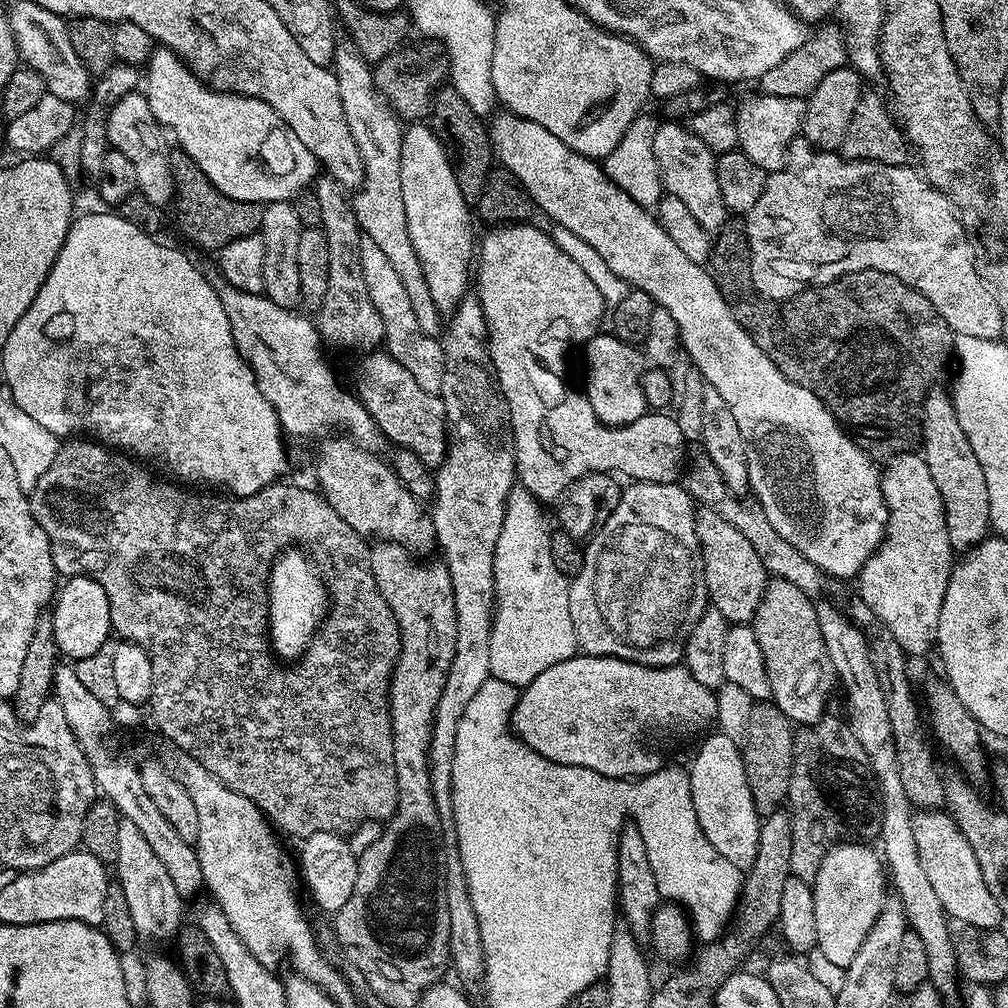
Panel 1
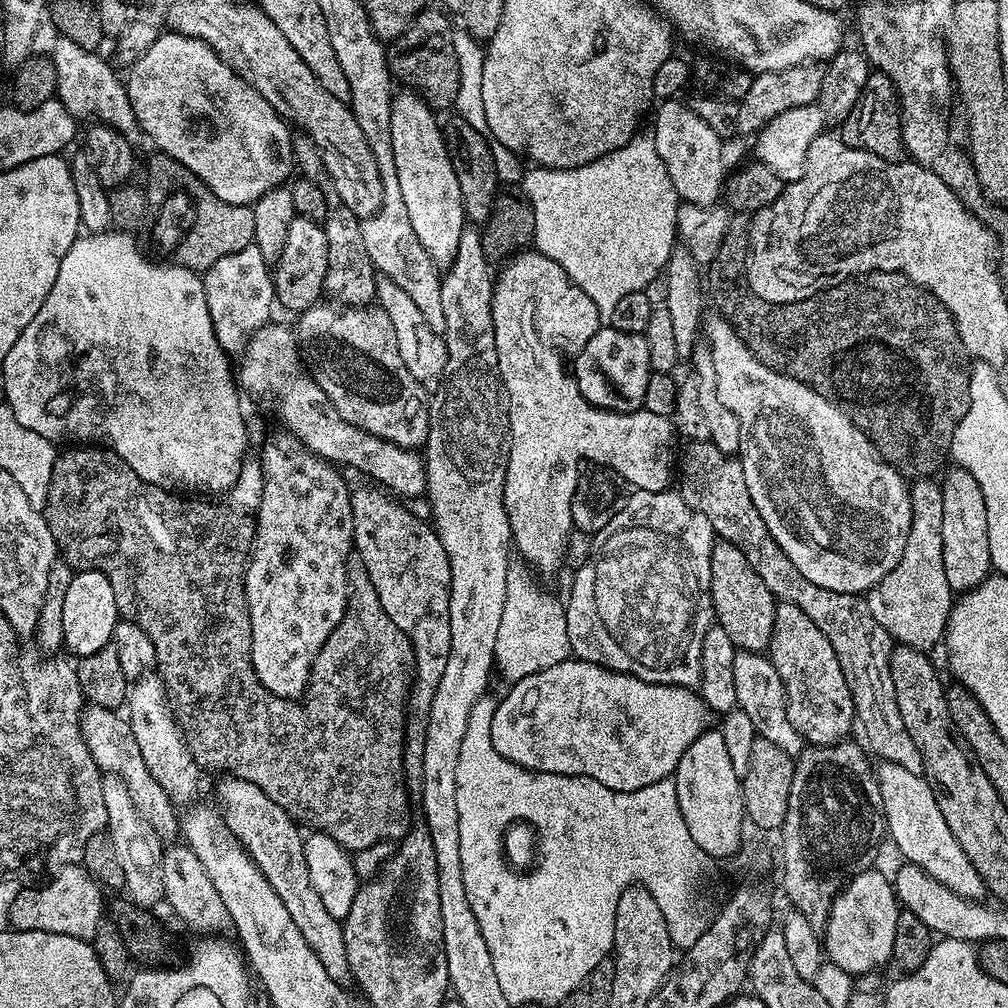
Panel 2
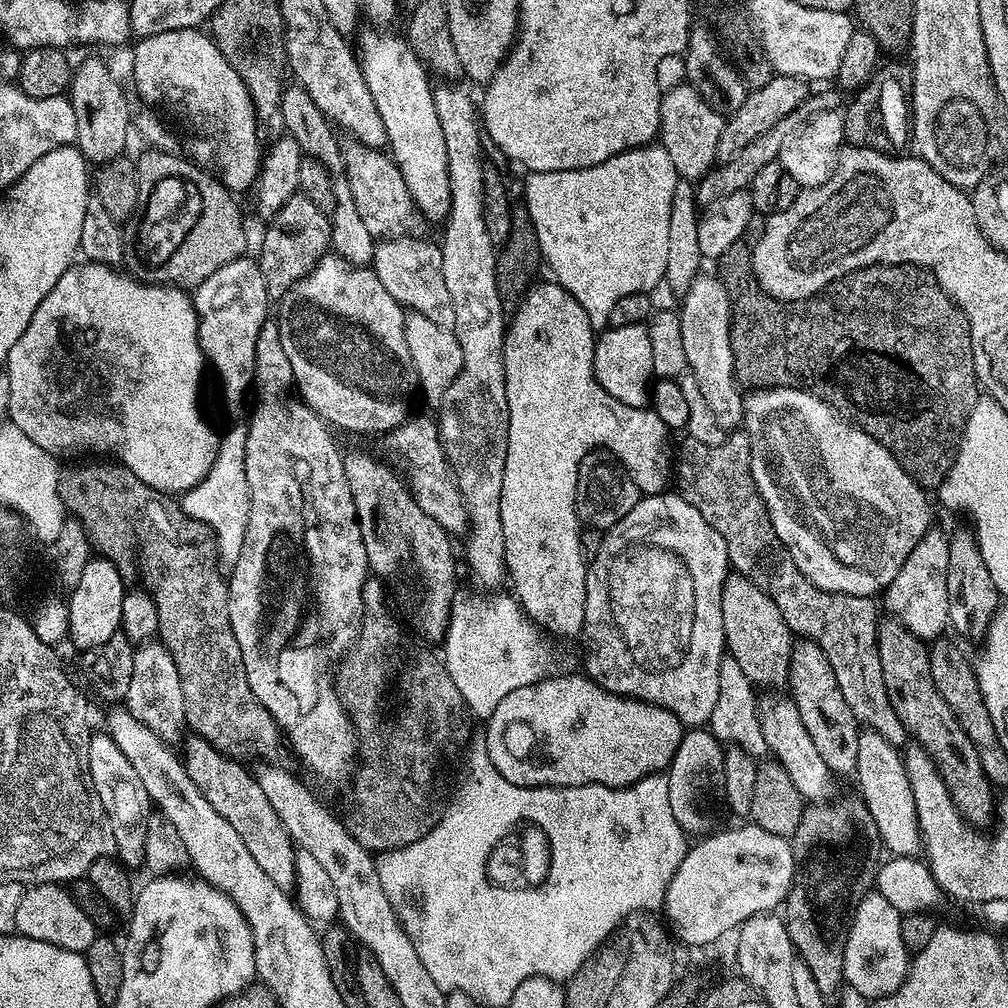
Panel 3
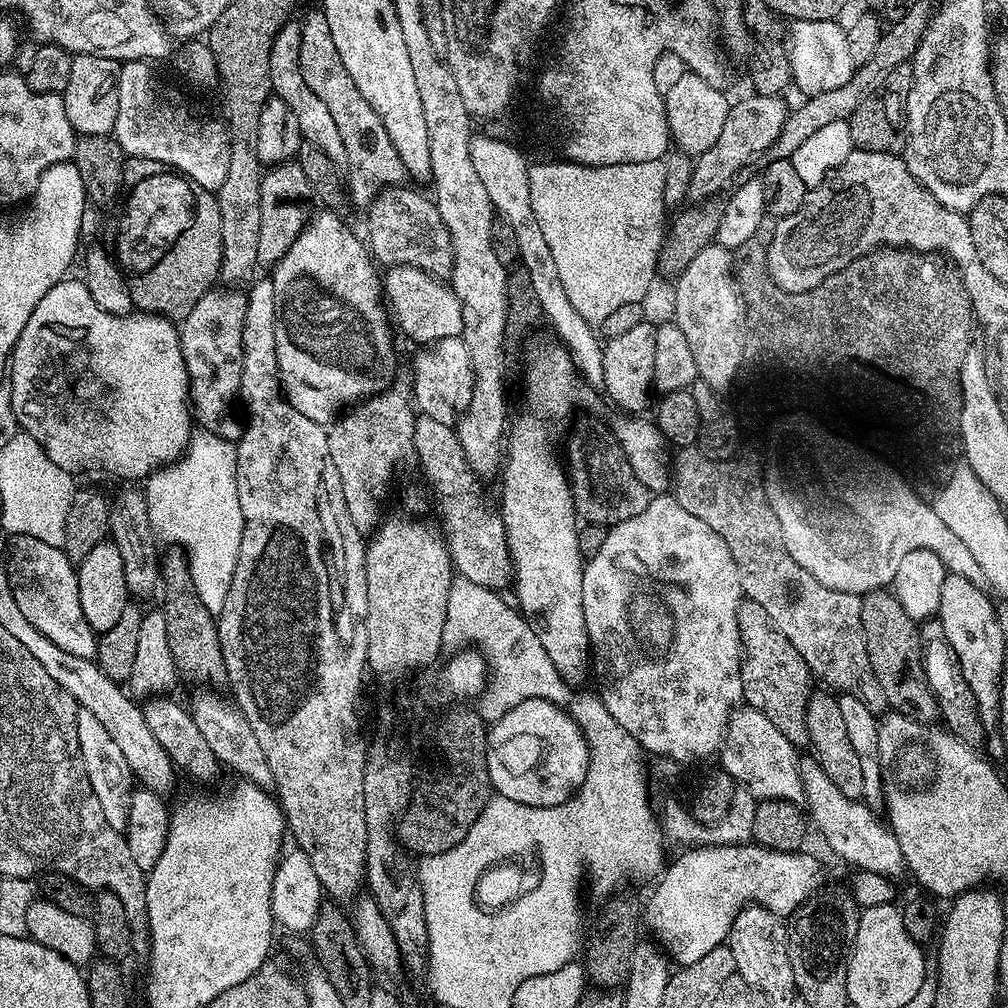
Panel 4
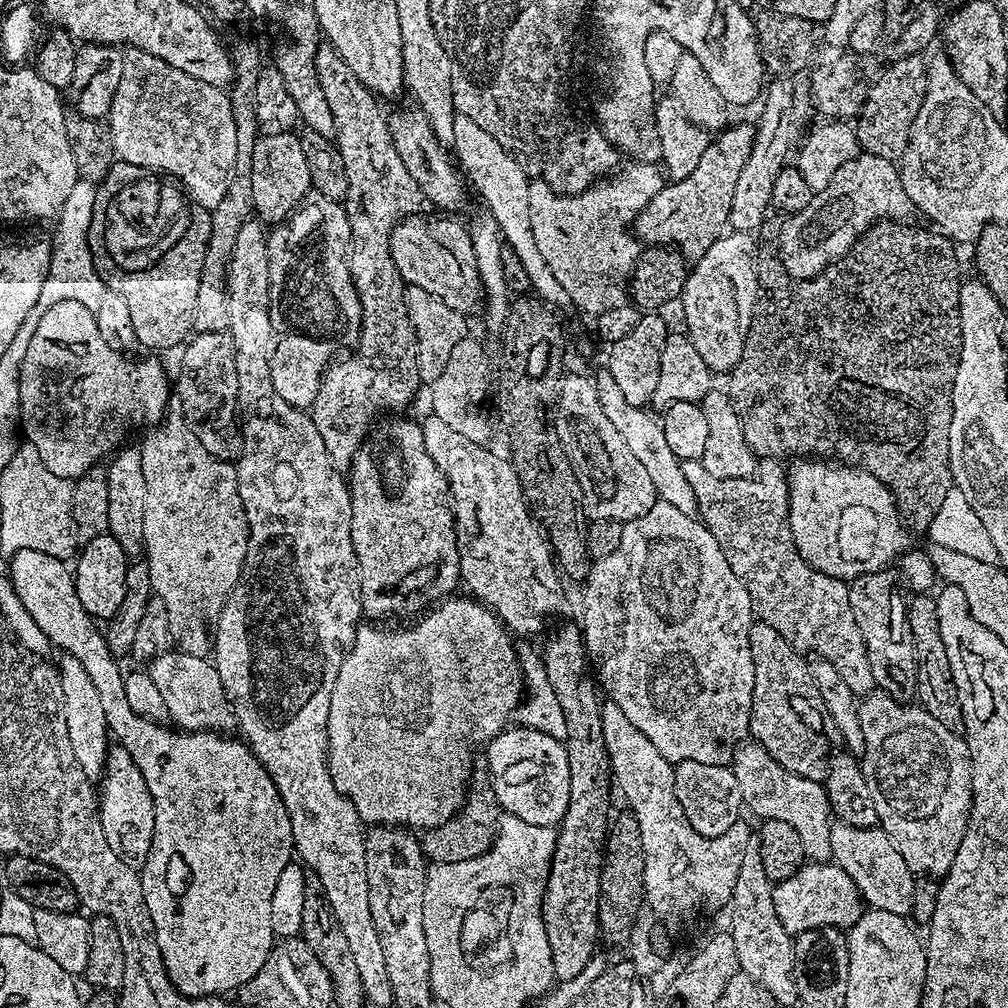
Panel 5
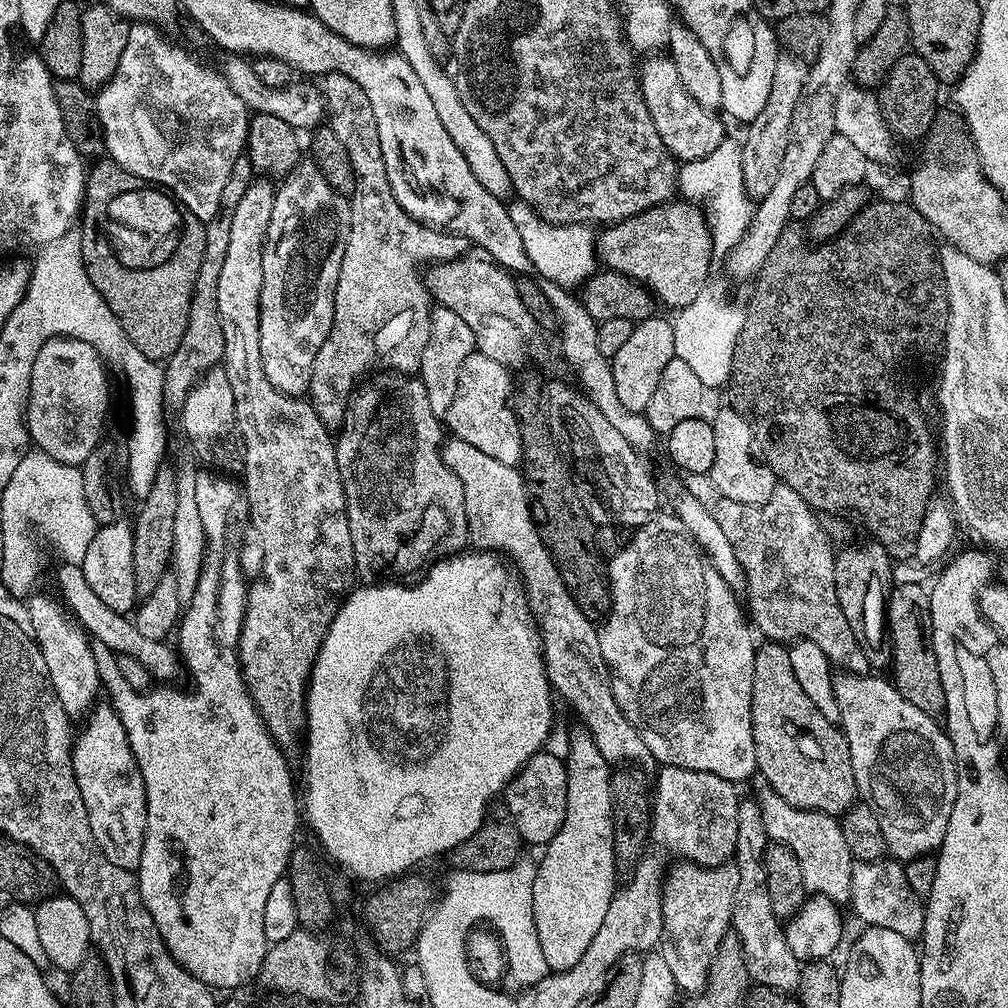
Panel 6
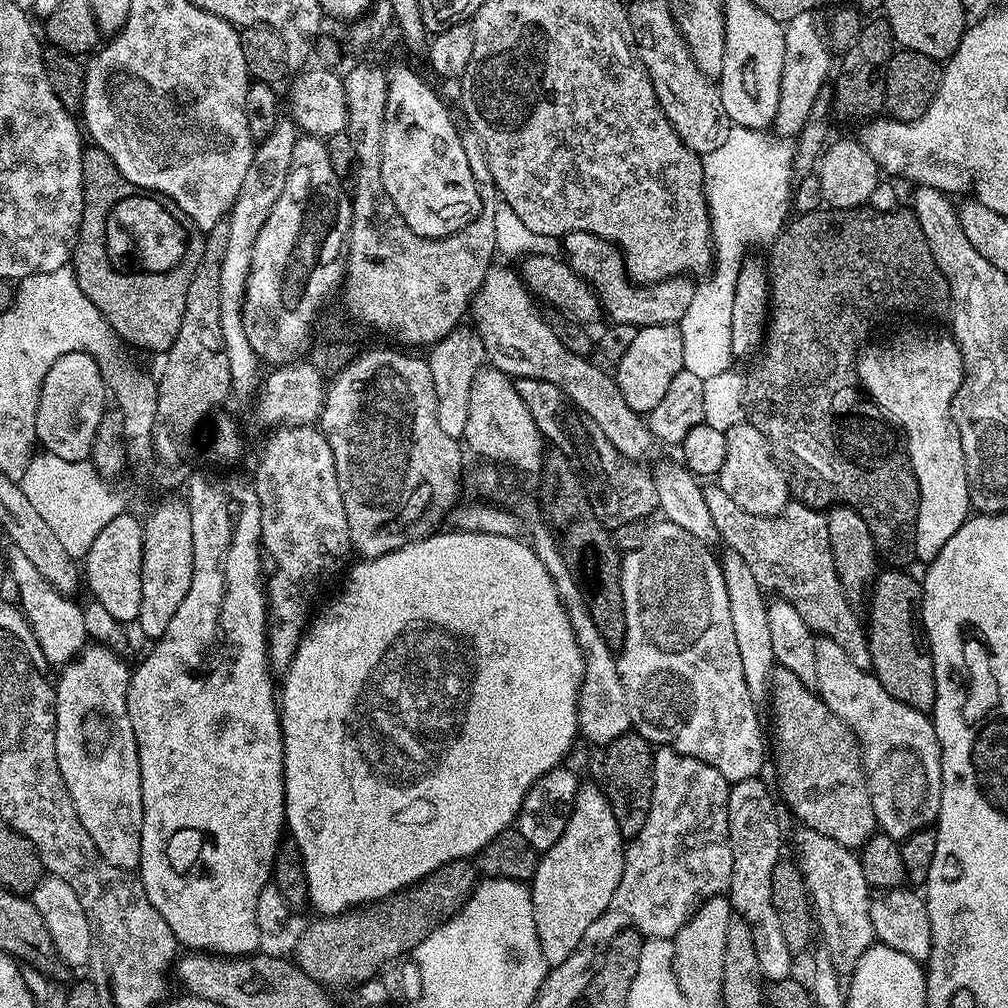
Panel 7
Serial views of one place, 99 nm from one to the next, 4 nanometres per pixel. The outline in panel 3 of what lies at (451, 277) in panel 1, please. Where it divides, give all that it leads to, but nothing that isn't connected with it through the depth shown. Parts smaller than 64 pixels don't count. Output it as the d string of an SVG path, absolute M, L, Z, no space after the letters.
M364 32L360 36L360 48L360 73L370 90L370 98L374 98L374 106L378 106L378 118L382 118L382 126L386 126L387 147L390 149L391 159L395 160L402 179L406 182L406 190L410 190L415 211L419 215L421 212L428 220L443 221L450 210L450 174L446 140L442 138L442 126L439 125L438 114L434 111L434 84L430 73L416 57L416 51L403 35L395 36L392 32Z

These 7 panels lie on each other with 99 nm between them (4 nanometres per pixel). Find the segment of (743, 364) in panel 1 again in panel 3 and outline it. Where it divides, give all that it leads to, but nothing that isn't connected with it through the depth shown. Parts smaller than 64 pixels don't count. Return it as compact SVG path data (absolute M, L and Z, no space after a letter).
M757 388L749 393L744 396L742 428L748 433L754 486L762 498L764 509L768 512L768 517L778 538L792 556L792 561L796 563L798 570L802 570L804 577L814 586L827 592L871 597L883 593L894 578L894 574L898 574L902 562L906 562L910 550L914 550L918 541L928 533L929 528L933 527L932 508L928 505L929 493L921 488L918 482L914 482L914 478L910 478L910 474L906 474L906 470L902 470L900 463L893 458L890 450L886 450L886 446L882 446L882 442L878 442L870 434L866 434L855 424L845 420L825 400L819 400L818 397L804 391L803 388Z

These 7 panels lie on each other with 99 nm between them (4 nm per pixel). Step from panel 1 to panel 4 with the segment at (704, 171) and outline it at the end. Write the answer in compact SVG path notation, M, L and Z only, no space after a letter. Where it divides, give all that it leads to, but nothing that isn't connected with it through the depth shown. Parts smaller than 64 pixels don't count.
M692 71L682 74L682 79L669 92L662 96L662 120L666 125L666 132L672 135L671 143L685 156L693 158L700 156L714 142L718 142L718 133L726 123L726 114L730 107L730 100L724 97L721 89L710 86L706 78L702 78Z

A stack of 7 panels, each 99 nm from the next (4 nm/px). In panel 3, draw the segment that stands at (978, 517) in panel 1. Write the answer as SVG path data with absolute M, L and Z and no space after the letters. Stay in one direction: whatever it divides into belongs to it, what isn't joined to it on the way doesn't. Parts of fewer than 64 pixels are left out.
M965 530L965 532L956 533L953 531L948 537L948 545L950 546L950 570L946 578L946 586L952 599L948 622L951 631L957 632L957 634L955 633L957 637L965 636L968 640L979 641L984 633L987 632L992 616L1002 603L1002 597L1000 591L994 586L994 578L990 578L990 570L986 570L986 562L982 562L982 554L976 545L976 537L971 531Z

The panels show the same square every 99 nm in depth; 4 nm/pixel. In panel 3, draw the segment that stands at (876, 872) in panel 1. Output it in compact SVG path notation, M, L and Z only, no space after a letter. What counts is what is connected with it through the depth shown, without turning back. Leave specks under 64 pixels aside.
M869 891L862 898L856 911L852 913L852 923L848 925L848 937L844 947L844 979L847 987L895 990L902 986L908 976L910 953L906 946L902 946L901 915L878 891Z

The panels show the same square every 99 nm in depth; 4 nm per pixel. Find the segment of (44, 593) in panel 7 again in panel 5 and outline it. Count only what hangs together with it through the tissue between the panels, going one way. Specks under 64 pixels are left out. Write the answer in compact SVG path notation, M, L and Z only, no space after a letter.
M67 654L61 655L61 657L58 671L62 686L66 734L70 734L70 750L74 750L74 758L78 758L86 778L96 782L103 777L104 763L110 747L106 713L102 710L102 701L98 699L98 689L94 687L94 682L90 682L90 674L86 674L82 662L78 662L78 658Z

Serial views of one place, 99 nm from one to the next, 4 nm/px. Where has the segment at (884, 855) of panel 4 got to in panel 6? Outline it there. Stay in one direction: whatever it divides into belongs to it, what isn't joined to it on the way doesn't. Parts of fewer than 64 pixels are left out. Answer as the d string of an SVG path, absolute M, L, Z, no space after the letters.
M892 858L861 860L852 866L852 894L850 905L861 925L886 928L902 934L902 938L916 942L924 934L925 901L910 890L904 864Z

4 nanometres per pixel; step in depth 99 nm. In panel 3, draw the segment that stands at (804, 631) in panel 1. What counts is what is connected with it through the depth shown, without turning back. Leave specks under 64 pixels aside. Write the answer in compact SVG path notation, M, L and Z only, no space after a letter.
M800 638L793 643L786 688L792 691L790 700L798 706L802 726L806 726L806 734L810 734L822 762L837 777L851 777L858 766L858 738L862 728L850 706L846 706L842 690L838 690L838 678L834 678L826 654L812 640Z

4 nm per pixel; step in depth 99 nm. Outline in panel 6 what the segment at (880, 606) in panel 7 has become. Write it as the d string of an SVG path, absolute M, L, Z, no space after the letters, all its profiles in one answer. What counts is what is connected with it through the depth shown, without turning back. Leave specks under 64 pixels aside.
M900 584L888 593L888 623L886 636L892 645L890 661L890 679L896 689L906 698L906 702L914 702L918 710L927 716L937 718L944 716L946 710L946 694L942 690L942 678L938 674L938 658L932 645L932 619L930 618L929 589L920 584Z

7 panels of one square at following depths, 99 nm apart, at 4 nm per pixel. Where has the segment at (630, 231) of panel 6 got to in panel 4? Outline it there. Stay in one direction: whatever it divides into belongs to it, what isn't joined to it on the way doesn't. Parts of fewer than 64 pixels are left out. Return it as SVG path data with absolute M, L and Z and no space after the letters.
M751 94L729 107L726 123L718 133L718 142L700 156L695 157L690 178L688 200L699 202L719 197L719 192L755 158L759 152L767 153L778 138L782 126L788 121L789 105L783 104L780 96Z

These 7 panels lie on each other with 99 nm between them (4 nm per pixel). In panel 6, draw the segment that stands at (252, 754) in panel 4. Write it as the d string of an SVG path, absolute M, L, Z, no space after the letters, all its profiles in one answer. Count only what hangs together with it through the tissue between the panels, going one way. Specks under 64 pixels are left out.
M61 563L59 567L56 574L59 597L76 623L88 633L95 643L97 640L97 645L108 648L114 653L136 658L145 666L153 681L175 681L172 679L175 678L176 671L181 671L182 661L177 649L173 645L171 648L171 643L154 638L145 638L144 635L138 634L135 619L129 618L125 613L110 610L106 606L106 602L99 601L98 594L94 594L94 590L90 590L90 586L87 585L81 565Z

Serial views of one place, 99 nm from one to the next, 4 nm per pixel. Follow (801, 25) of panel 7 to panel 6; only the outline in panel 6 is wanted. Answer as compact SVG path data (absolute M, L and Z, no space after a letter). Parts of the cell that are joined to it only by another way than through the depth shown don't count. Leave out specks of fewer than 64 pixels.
M784 50L777 55L774 66L774 78L770 94L766 97L766 106L748 125L748 137L742 140L740 157L742 158L742 178L744 189L749 197L759 198L770 194L778 178L778 169L782 167L782 157L786 154L786 142L790 138L790 126L794 122L794 106L802 98L802 86L808 77L809 65L804 64L805 57L792 50Z

